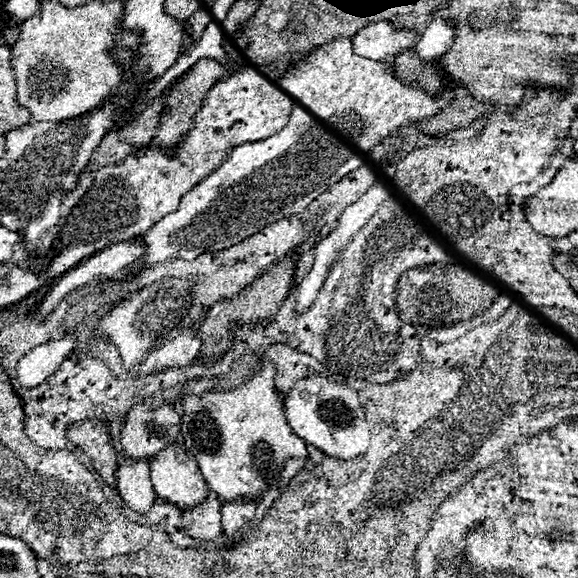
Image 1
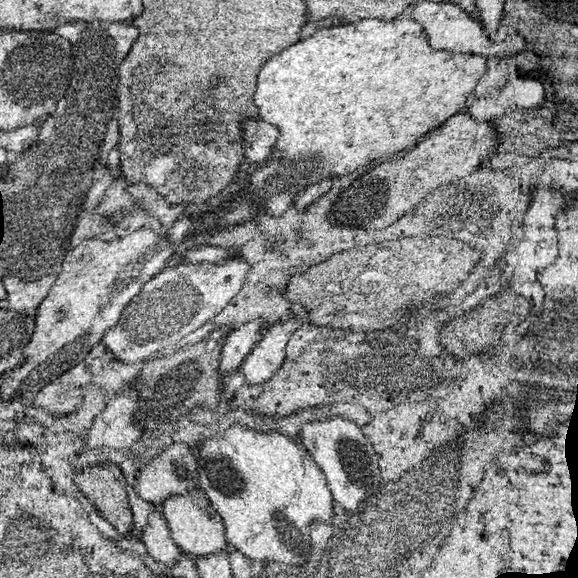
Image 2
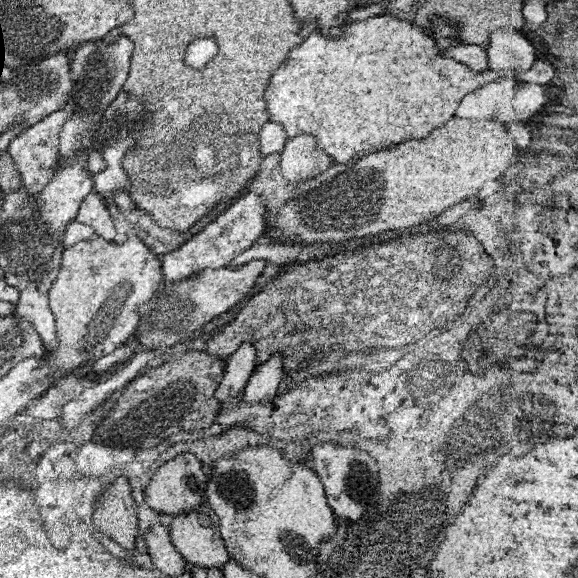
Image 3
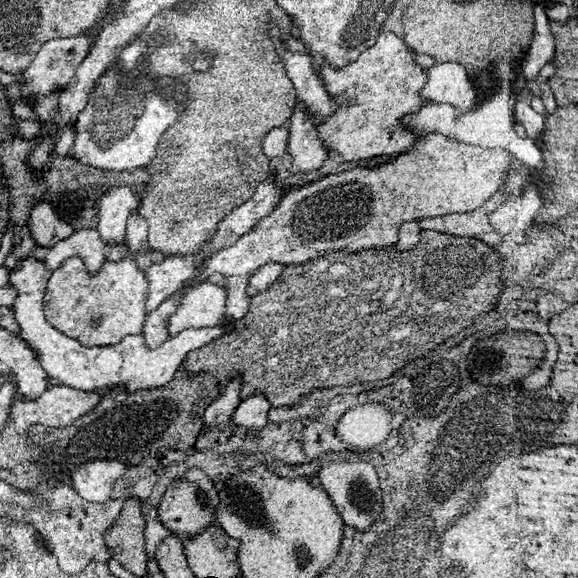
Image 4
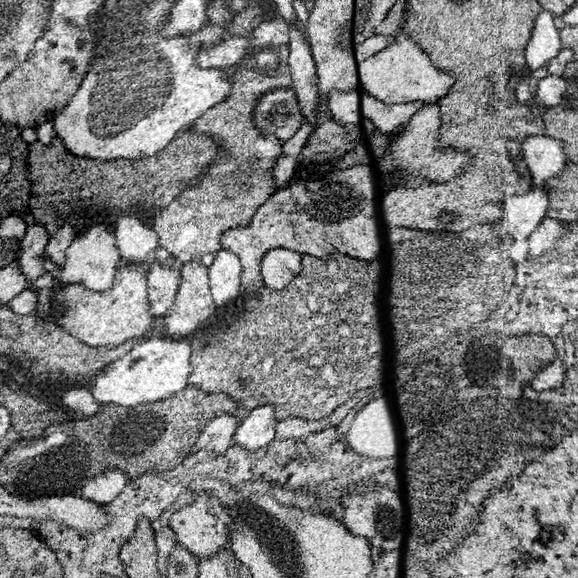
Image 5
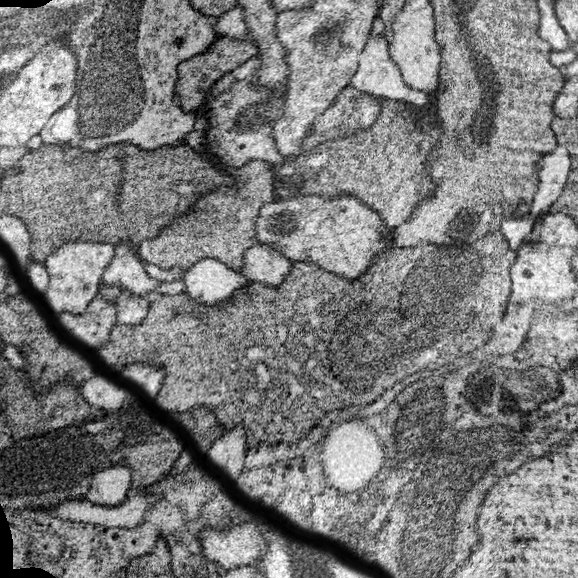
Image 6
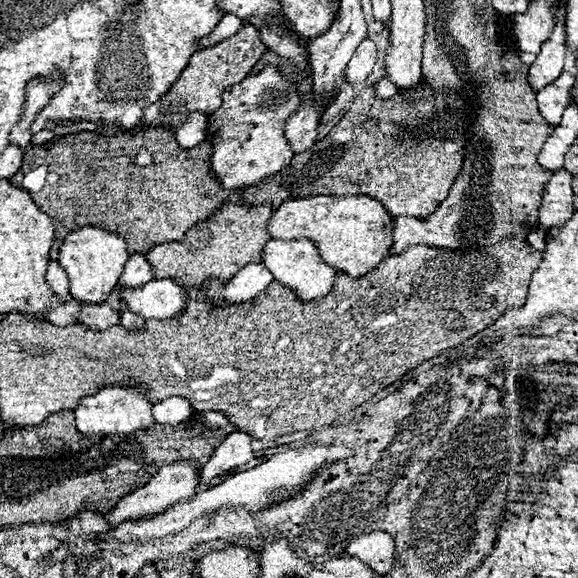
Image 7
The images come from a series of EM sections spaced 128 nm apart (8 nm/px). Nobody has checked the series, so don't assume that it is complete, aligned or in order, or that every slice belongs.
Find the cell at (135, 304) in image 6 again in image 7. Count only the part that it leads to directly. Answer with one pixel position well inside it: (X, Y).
(132, 322)

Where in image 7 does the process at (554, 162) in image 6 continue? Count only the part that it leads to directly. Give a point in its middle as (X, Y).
(559, 205)

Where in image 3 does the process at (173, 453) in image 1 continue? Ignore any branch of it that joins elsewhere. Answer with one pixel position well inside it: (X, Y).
(197, 536)

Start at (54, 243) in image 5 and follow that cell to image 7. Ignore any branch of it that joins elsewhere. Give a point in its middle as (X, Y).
(57, 277)

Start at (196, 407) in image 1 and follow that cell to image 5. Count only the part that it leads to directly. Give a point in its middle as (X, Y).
(303, 564)

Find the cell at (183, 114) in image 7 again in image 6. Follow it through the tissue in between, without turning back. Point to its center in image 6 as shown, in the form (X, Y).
(196, 76)

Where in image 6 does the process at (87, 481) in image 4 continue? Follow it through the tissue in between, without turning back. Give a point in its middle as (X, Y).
(108, 488)

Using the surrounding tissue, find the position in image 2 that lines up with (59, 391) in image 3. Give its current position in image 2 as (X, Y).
(52, 391)

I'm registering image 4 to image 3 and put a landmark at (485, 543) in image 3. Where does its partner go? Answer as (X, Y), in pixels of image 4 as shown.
(492, 535)

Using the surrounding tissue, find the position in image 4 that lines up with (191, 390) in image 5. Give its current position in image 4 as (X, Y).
(175, 388)

